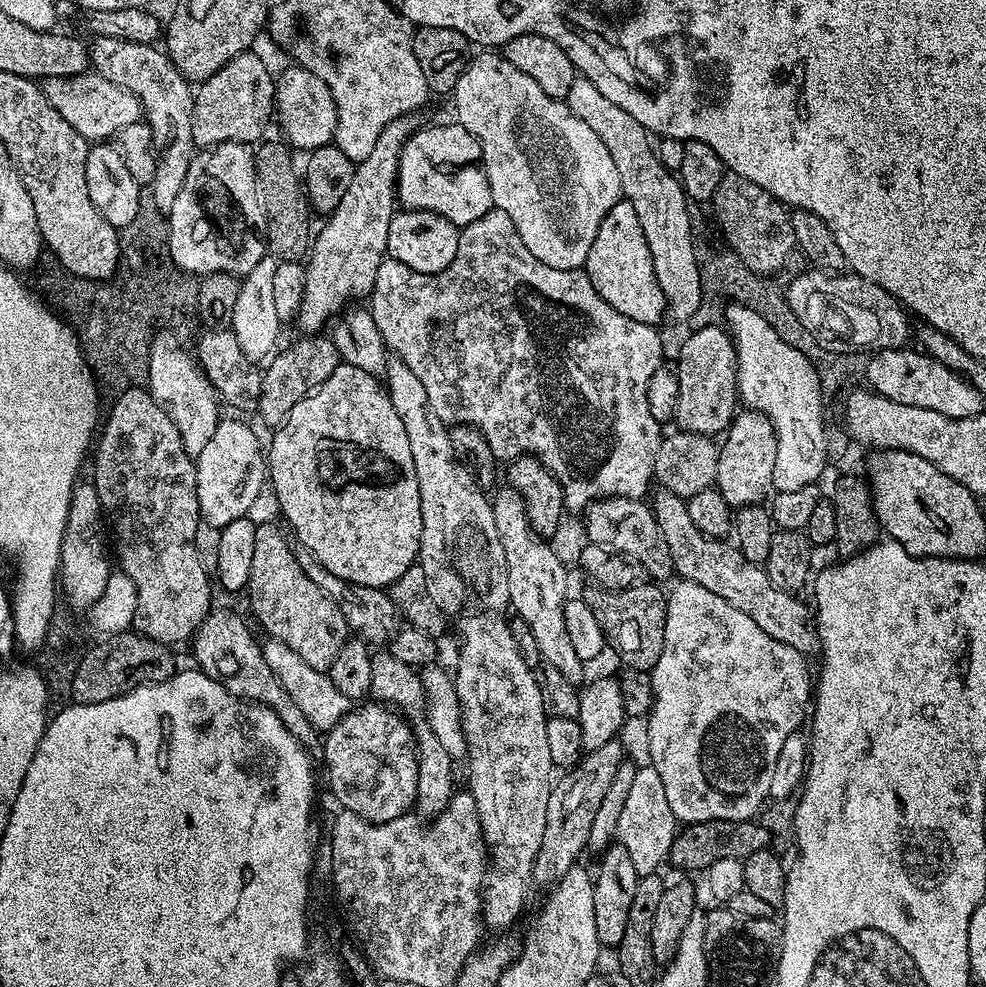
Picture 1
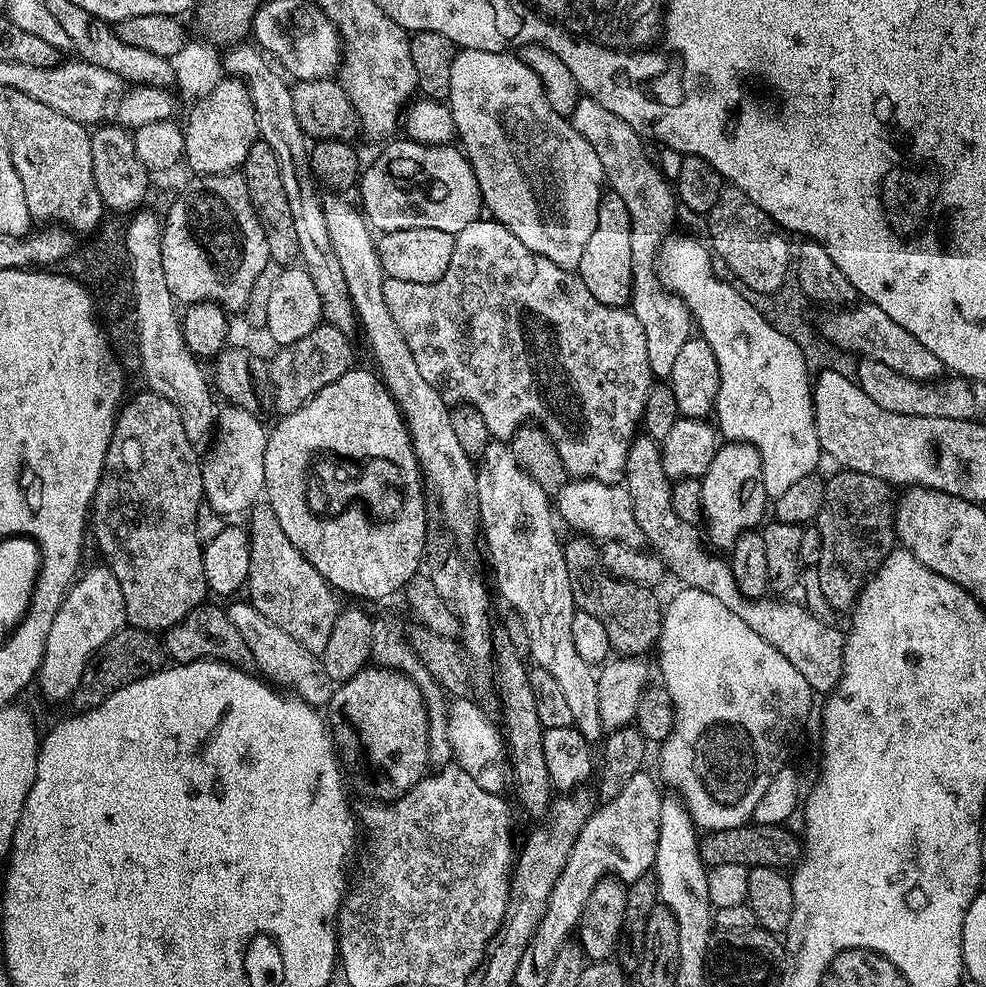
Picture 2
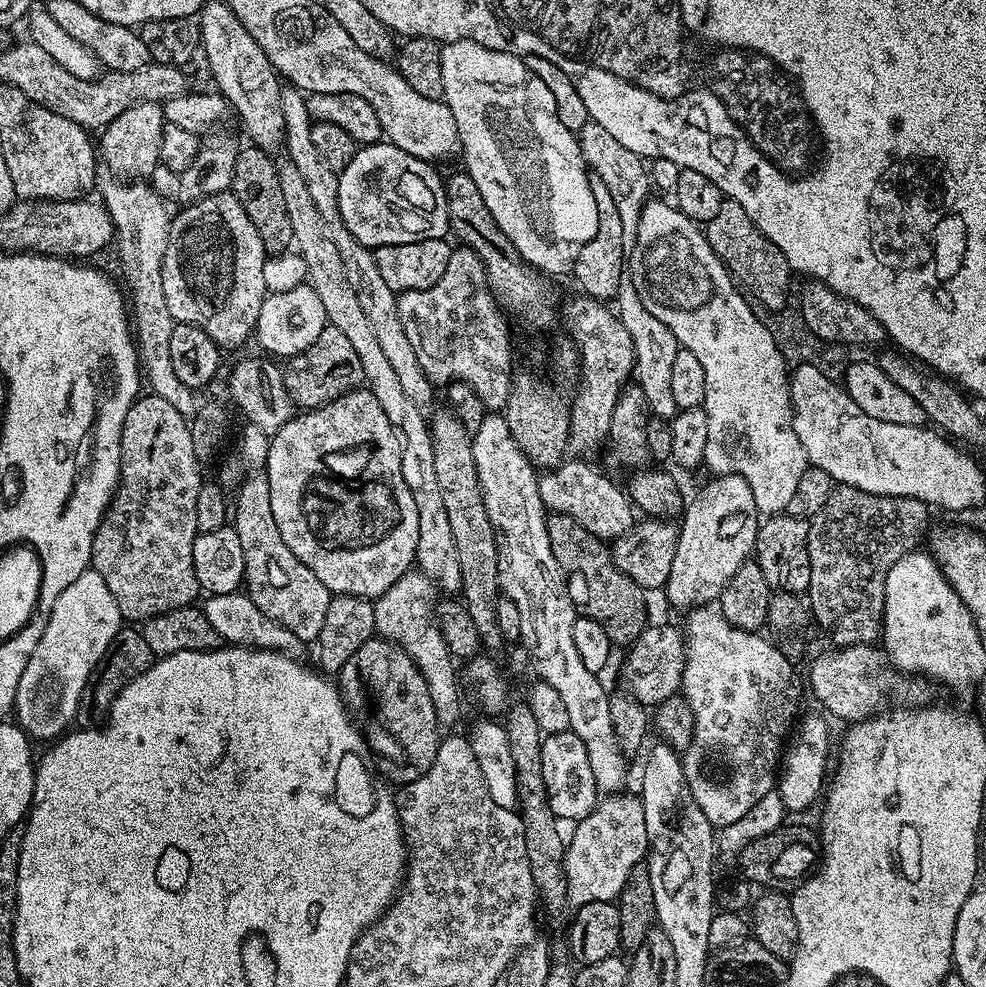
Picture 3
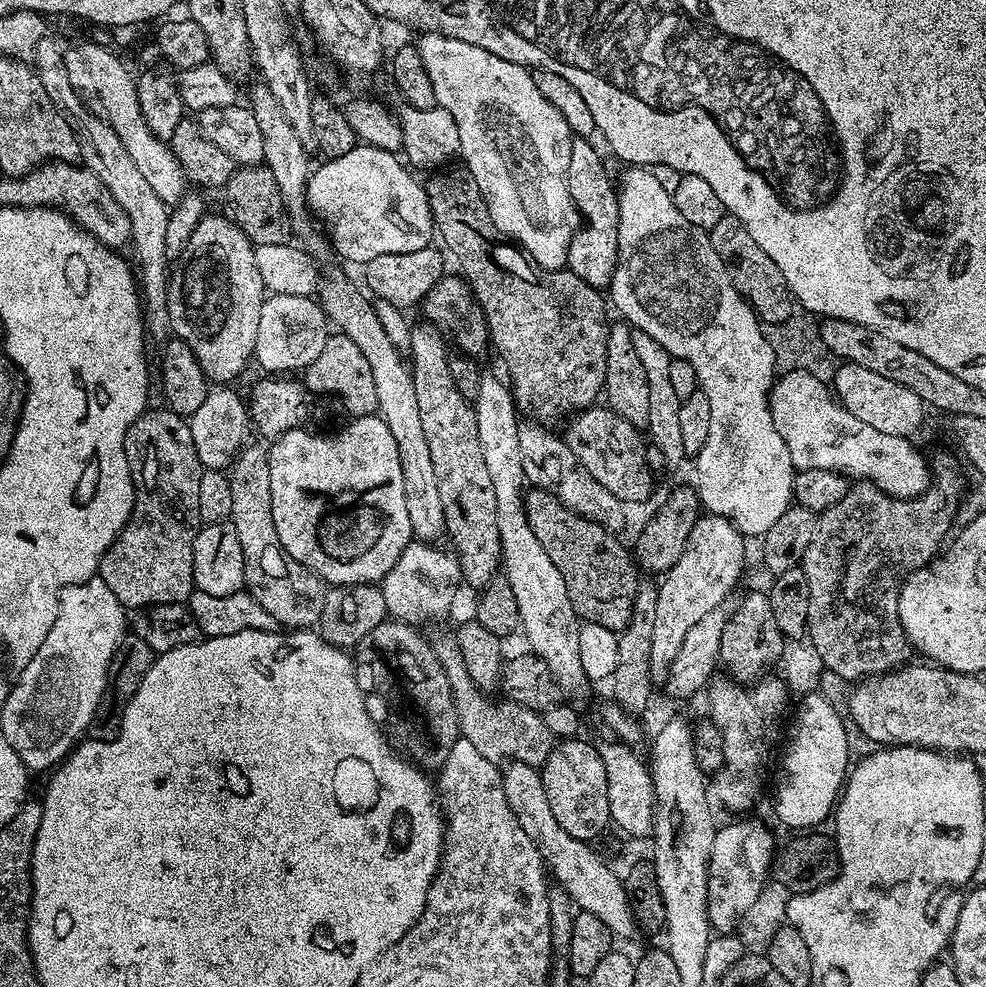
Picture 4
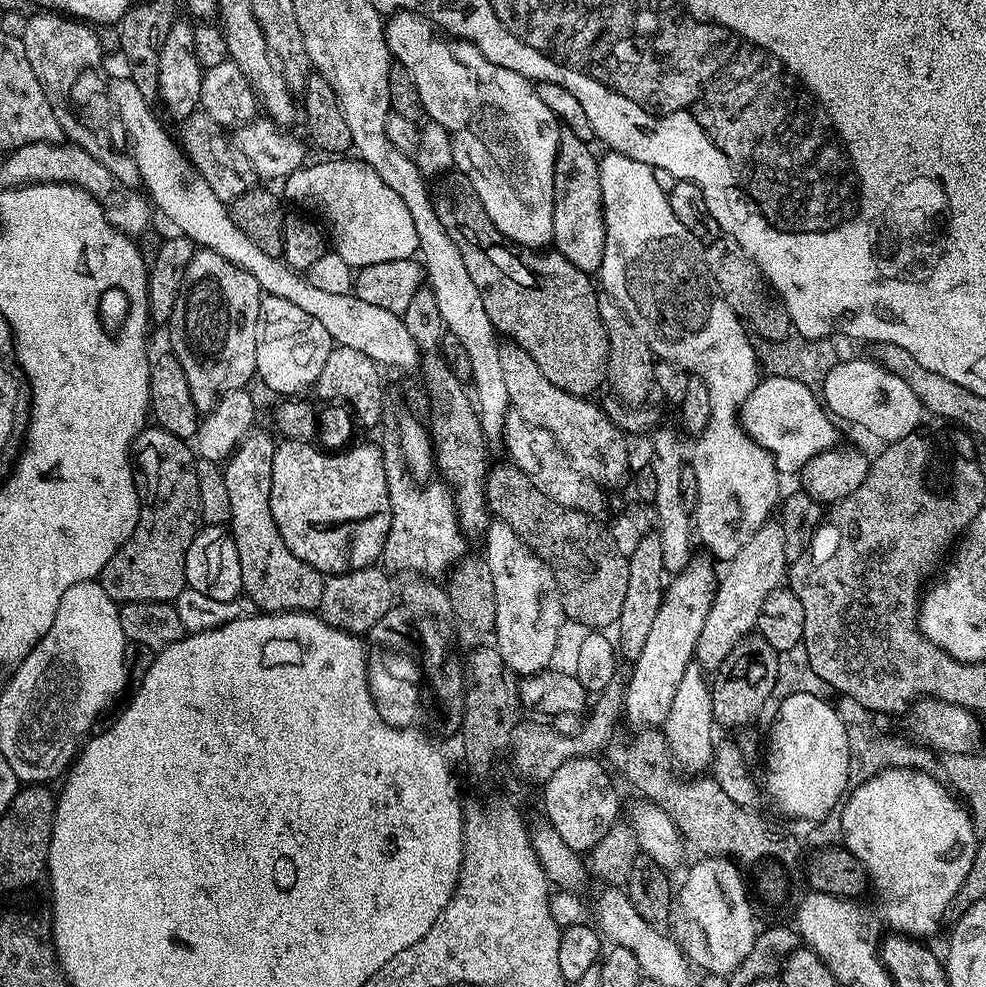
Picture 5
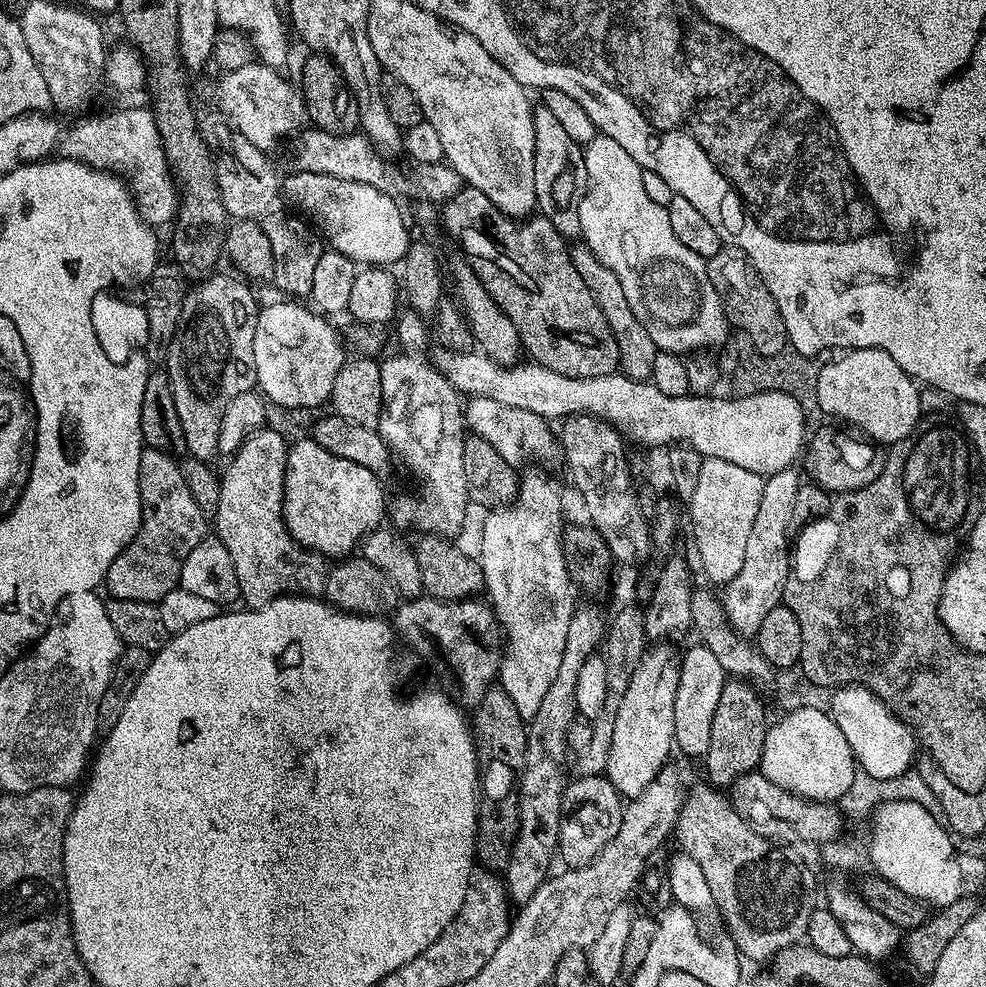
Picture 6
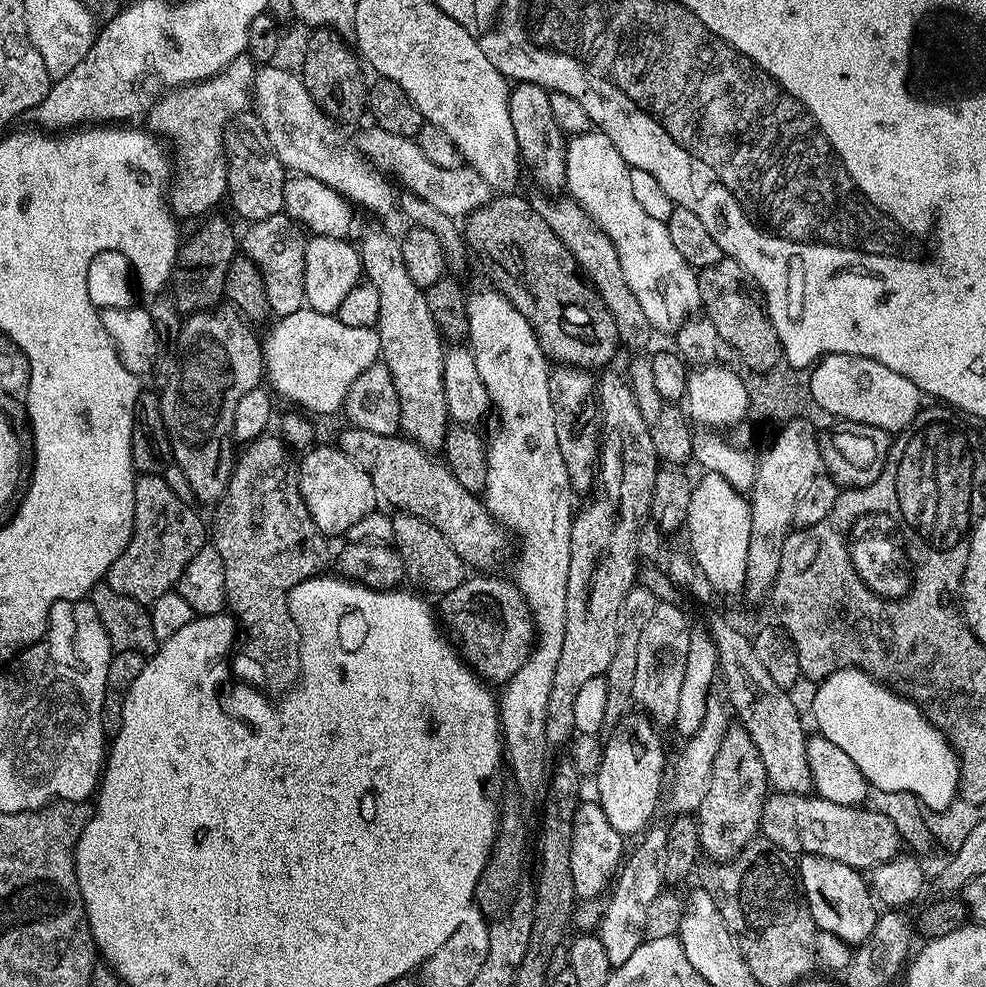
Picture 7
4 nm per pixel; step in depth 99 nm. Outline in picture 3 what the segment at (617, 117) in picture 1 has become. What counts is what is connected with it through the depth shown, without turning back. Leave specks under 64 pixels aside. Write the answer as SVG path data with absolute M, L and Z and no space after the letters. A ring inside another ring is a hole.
M589 123L582 126L578 133L580 149L584 155L584 162L589 169L606 185L606 190L610 190L610 198L614 198L614 207L618 209L618 218L622 218L622 242L625 249L631 250L636 245L636 235L638 234L638 222L642 218L644 205L650 199L650 179L649 169L645 161L634 150L626 150L610 130L603 126ZM624 275L620 283L620 295L618 297L618 315L626 330L630 333L630 340L634 342L634 352L636 354L636 366L634 369L635 383L639 384L642 394L646 394L649 413L653 417L660 417L663 420L671 421L678 409L674 402L674 393L670 387L670 377L674 358L682 350L679 342L674 338L674 334L638 298L634 290L634 282L631 276Z

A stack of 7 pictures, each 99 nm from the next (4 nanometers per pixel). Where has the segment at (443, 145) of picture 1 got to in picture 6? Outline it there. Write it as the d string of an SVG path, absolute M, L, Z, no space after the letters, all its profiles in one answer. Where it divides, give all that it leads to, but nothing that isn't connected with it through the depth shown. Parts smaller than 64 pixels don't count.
M293 171L291 175L283 177L283 199L301 208L296 210L319 229L331 251L341 252L360 266L393 266L403 261L410 237L404 216L389 193L362 182L339 180L330 174Z

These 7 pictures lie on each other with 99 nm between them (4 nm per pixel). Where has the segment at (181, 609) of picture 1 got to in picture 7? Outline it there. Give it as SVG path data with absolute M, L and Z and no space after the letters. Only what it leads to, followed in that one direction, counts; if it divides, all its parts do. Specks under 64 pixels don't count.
M137 475L134 486L132 537L126 550L122 550L118 558L114 558L114 566L110 566L106 577L107 584L118 590L118 594L126 594L126 598L134 598L139 604L151 606L158 598L162 598L162 594L175 589L176 583L182 578L182 570L190 566L190 558L194 558L194 554L198 554L198 550L206 544L205 521L204 524L200 521L199 514L187 504L188 502L167 485L163 475Z

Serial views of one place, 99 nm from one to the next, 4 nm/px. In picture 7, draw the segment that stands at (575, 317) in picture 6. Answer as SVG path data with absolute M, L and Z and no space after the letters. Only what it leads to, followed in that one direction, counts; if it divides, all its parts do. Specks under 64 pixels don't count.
M500 194L474 210L463 221L463 237L467 245L488 263L488 272L492 275L491 283L496 291L502 293L516 307L518 314L530 322L538 338L540 348L549 361L556 364L572 364L576 368L589 370L603 369L616 356L616 348L621 347L618 327L607 309L606 302L596 289L585 279L579 265L571 256L570 250L562 244L552 230L546 218L538 214L526 195Z

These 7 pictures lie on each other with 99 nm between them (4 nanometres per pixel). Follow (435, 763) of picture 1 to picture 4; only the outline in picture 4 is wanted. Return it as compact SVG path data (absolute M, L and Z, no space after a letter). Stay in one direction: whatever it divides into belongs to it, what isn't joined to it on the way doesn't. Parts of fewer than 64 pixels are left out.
M413 542L400 552L382 583L382 598L386 598L388 616L403 624L424 626L427 620L440 620L456 600L456 587L461 587L460 563L451 551L436 548L432 542Z

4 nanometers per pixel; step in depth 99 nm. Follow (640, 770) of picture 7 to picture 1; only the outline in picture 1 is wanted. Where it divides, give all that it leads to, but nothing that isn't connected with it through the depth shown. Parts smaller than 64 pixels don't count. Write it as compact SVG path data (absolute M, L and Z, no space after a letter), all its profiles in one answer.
M744 410L733 419L723 433L719 445L718 470L715 489L722 494L732 509L744 508L747 504L761 503L769 495L774 474L774 458L778 454L778 444L772 420L764 413Z

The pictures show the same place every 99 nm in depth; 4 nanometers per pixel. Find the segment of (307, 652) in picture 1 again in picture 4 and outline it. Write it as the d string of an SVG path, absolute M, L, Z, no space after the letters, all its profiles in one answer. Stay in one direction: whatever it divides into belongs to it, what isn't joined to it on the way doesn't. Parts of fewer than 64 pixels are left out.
M249 443L241 447L230 465L230 489L233 512L230 523L242 542L244 588L272 615L284 630L312 630L319 625L326 591L320 577L302 566L278 542L274 514L270 506L270 458L265 445Z

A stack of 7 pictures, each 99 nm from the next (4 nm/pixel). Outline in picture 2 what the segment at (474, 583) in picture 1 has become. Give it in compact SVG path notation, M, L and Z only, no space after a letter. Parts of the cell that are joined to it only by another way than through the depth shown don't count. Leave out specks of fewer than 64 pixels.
M328 194L328 197L325 195L321 199L320 206L325 214L332 249L342 266L342 275L346 278L346 290L348 297L352 299L352 308L356 311L359 331L364 331L365 338L372 343L372 354L380 366L378 374L388 387L388 392L396 399L404 422L408 425L412 448L416 451L416 461L420 463L423 479L427 483L429 480L436 491L440 512L448 523L447 531L457 541L468 540L478 532L474 460L462 450L461 443L454 434L448 401L441 398L438 390L434 390L434 386L430 386L426 378L422 378L422 373L414 362L414 354L410 354L410 346L406 346L406 338L402 338L402 330L398 330L398 322L394 322L390 306L386 306L386 277L376 253L373 229L365 220L363 211L353 201L352 205L344 199L348 198L340 194Z

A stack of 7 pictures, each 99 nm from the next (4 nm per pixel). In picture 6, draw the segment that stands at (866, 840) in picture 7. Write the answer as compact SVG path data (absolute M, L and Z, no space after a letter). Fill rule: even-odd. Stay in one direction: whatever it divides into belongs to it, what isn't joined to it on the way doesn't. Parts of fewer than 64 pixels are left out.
M758 770L742 774L730 786L730 803L739 816L762 838L785 846L837 841L845 821L839 807L822 800L807 800L766 778ZM732 792L732 796L731 796Z

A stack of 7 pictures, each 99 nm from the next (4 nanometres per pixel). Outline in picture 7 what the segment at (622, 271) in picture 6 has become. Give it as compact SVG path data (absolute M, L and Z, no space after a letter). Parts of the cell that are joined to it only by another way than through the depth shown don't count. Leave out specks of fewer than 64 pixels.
M593 130L590 132L584 132L580 136L571 137L567 141L568 149L566 150L566 192L569 197L572 197L577 203L580 204L582 210L586 212L606 234L607 238L610 238L610 242L617 248L618 259L622 262L623 275L626 278L627 285L633 290L634 295L638 298L639 305L642 306L643 313L652 323L653 329L657 333L668 332L668 334L675 334L677 330L687 322L688 317L699 313L702 308L700 300L700 277L697 269L690 266L690 262L686 262L686 258L682 258L682 254L678 254L678 250L674 250L674 241L670 238L670 230L668 229L665 221L652 217L651 214L646 214L646 210L642 210L642 206L634 198L634 193L630 186L630 174L632 169L629 168L628 163L622 158L622 154L618 154L618 150L614 146L614 142L610 142L610 138L606 138L606 134L599 130Z

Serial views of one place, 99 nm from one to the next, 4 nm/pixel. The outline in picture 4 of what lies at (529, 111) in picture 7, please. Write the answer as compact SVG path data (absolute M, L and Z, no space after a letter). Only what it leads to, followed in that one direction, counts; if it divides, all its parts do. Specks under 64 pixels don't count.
M588 138L573 139L570 146L570 166L566 170L568 189L582 221L568 246L568 271L578 274L582 282L601 290L612 283L618 258L618 195L617 185L608 177L608 168L598 149Z

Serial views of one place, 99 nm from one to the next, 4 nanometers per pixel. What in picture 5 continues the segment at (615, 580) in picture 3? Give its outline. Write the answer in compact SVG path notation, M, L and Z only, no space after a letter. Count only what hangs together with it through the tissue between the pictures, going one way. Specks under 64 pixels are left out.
M493 463L484 483L489 513L497 521L510 525L550 566L564 599L569 621L577 620L588 630L608 630L622 614L626 585L630 579L628 557L624 556L607 527L582 510L554 502L515 464Z

